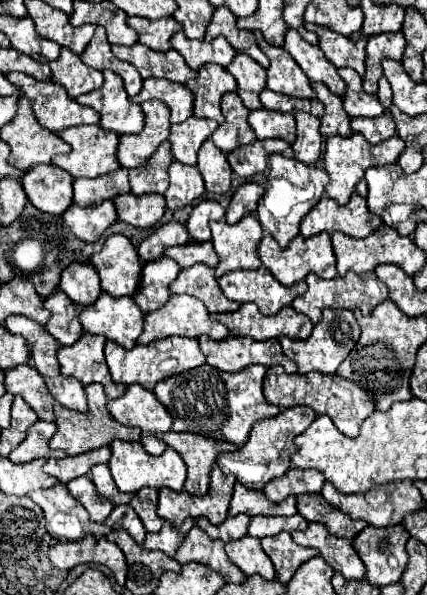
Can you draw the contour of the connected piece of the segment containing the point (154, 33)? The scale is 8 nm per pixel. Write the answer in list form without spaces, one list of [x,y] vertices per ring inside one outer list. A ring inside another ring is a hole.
[[[129,17],[127,25],[137,31],[139,43],[155,49],[155,51],[169,51],[171,49],[171,35],[181,31],[179,23],[173,17],[163,19],[143,19],[143,17]]]

